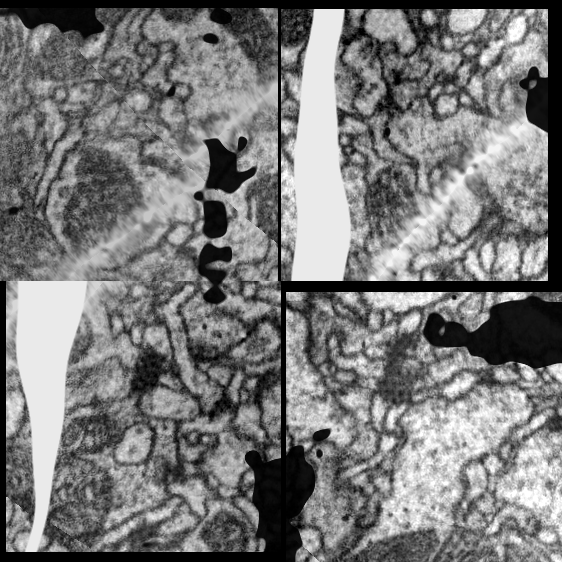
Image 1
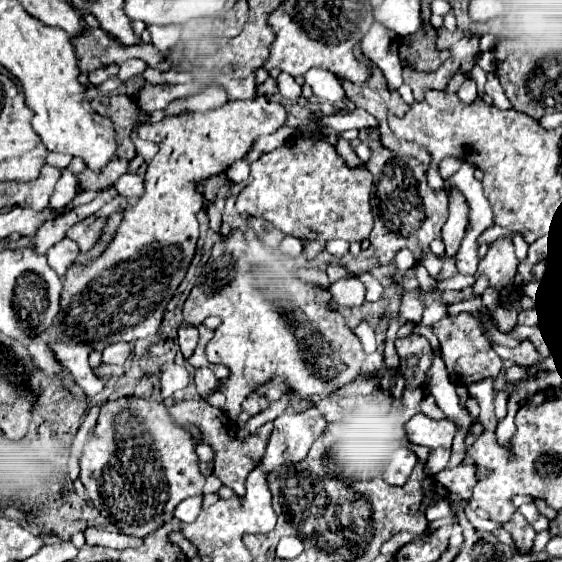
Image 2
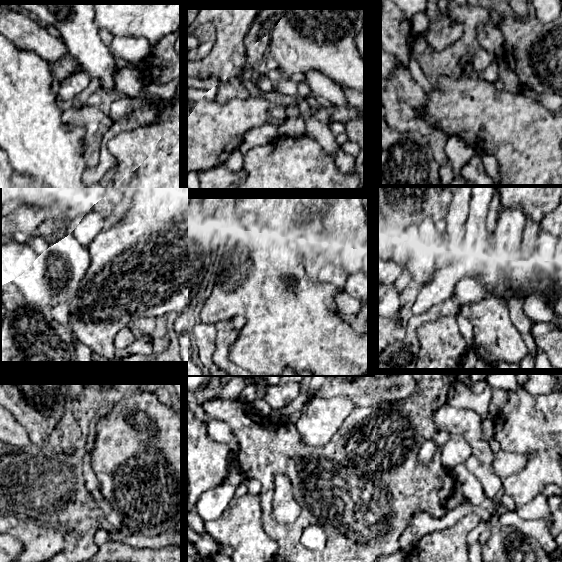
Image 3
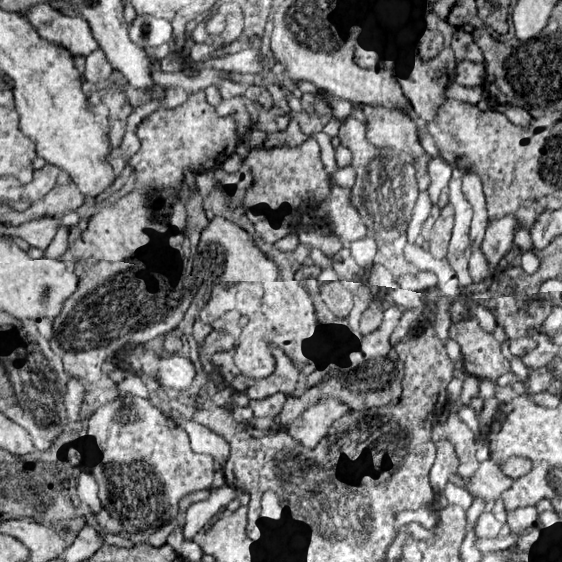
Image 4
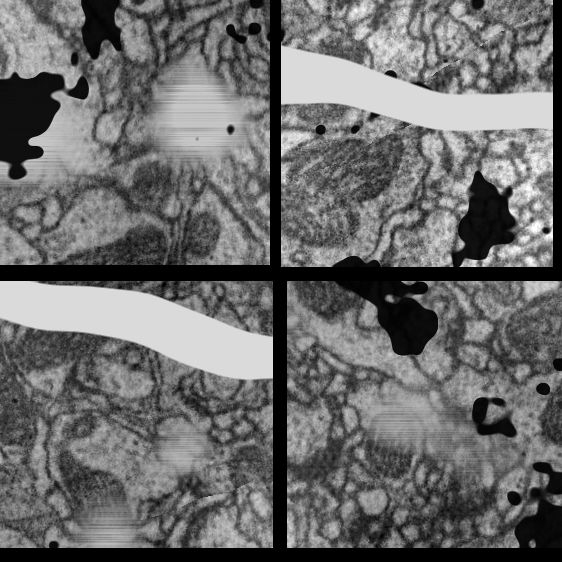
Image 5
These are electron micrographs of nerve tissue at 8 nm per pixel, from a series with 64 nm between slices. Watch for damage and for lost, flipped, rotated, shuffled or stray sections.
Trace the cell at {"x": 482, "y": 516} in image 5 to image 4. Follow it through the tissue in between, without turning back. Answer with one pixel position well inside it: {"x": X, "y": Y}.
{"x": 478, "y": 271}

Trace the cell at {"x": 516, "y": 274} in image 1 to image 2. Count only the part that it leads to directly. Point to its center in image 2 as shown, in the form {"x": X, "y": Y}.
{"x": 501, "y": 265}

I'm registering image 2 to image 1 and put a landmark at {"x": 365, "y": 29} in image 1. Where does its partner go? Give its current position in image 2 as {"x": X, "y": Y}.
{"x": 382, "y": 22}

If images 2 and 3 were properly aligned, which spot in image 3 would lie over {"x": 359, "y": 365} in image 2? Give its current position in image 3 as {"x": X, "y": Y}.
{"x": 387, "y": 347}

